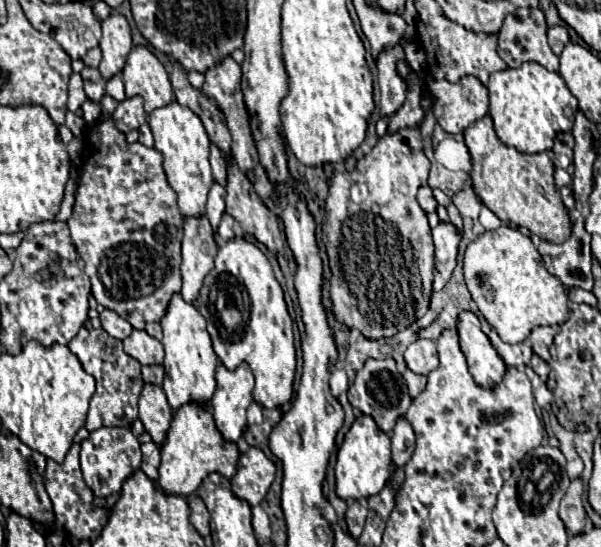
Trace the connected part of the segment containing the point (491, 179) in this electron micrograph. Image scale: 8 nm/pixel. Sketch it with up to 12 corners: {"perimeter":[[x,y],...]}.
{"perimeter":[[490,116],[466,128],[474,190],[546,242],[572,224],[550,150],[504,146]]}

